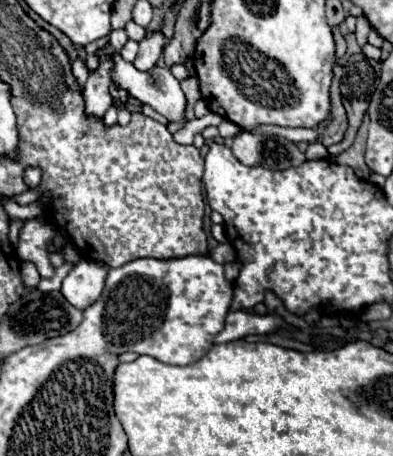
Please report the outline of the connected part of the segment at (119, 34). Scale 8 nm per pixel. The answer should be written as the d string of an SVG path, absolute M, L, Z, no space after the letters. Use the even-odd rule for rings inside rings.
M118 29L118 31L112 31L110 33L110 43L108 45L112 45L112 49L116 49L116 53L120 53L120 49L124 47L126 41L128 41L126 31L124 29Z

